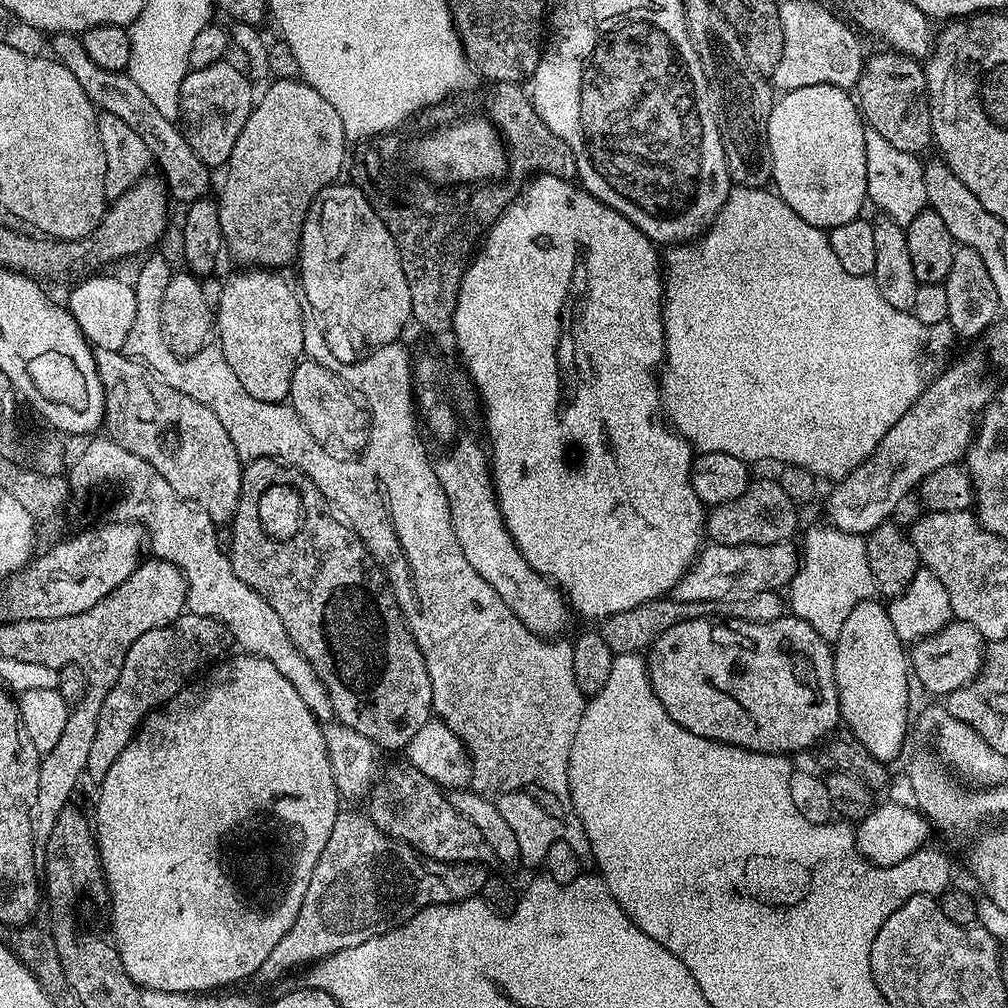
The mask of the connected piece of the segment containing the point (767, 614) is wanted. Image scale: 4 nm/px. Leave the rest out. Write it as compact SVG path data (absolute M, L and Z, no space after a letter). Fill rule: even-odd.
M779 591L763 592L747 596L744 600L719 600L718 602L686 602L671 598L651 600L642 606L634 606L634 610L622 610L622 614L609 616L602 624L602 635L606 646L613 654L621 652L643 653L652 647L654 641L670 626L683 620L697 620L703 616L712 618L727 618L733 620L749 620L750 622L770 622L785 615L786 600ZM782 596L782 597L780 597Z

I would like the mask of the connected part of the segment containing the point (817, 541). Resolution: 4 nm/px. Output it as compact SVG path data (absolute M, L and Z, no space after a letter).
M831 524L814 526L804 536L801 566L788 587L788 606L793 615L810 625L824 640L835 642L838 634L842 634L846 614L850 614L858 602L877 595L866 558L866 544L863 535L843 532Z

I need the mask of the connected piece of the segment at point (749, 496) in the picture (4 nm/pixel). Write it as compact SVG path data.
M779 479L756 480L749 483L746 494L730 502L715 505L706 516L706 536L713 544L783 544L796 532L798 506L780 485Z

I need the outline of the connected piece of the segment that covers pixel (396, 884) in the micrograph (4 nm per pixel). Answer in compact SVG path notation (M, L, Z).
M342 810L334 818L334 830L330 830L326 850L322 850L322 858L318 858L318 866L314 866L314 874L310 874L310 886L306 886L306 898L302 898L302 910L298 910L294 926L282 934L278 946L270 950L270 958L258 966L255 979L272 984L292 971L296 964L311 966L328 959L335 952L353 948L375 936L385 936L431 904L450 904L479 897L489 875L489 869L481 863L447 864L423 856L409 844L403 844L401 840L395 840L378 830L378 826L374 826L374 822L363 811Z

